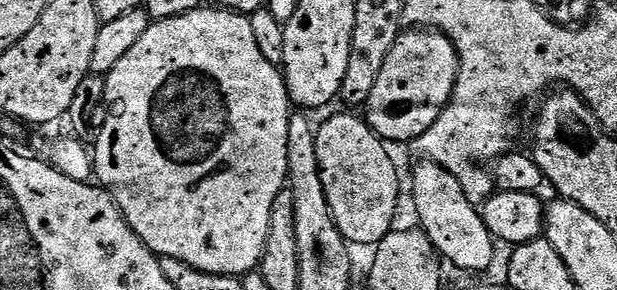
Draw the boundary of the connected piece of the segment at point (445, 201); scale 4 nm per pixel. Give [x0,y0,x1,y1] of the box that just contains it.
[411,158,496,272]

